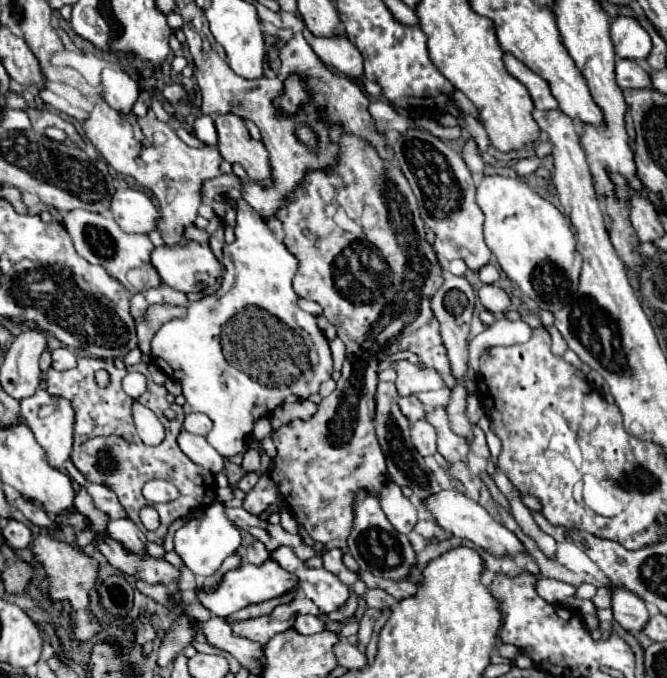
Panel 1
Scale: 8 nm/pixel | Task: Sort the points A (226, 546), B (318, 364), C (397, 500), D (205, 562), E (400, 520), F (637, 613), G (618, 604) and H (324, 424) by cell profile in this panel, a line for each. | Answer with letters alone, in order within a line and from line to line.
A D
B
C E
F G
H

